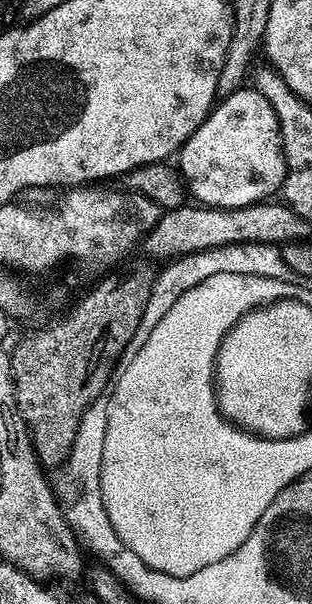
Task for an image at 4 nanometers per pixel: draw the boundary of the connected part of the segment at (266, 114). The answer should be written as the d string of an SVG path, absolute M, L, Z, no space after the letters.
M242 86L224 97L210 112L179 153L179 176L188 195L194 196L198 205L207 208L242 208L260 204L282 191L285 182L285 151L281 148L281 127L275 110L267 98L254 87Z

